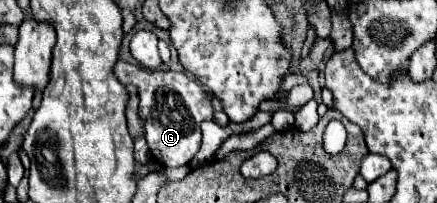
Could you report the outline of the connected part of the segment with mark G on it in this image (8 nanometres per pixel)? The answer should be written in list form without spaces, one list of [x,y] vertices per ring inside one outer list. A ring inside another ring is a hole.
[[[121,60],[115,64],[113,72],[121,84],[135,84],[139,88],[139,114],[145,122],[147,146],[153,160],[161,162],[165,168],[189,164],[201,146],[201,122],[213,120],[211,94],[207,94],[195,78],[183,72],[149,70]]]

